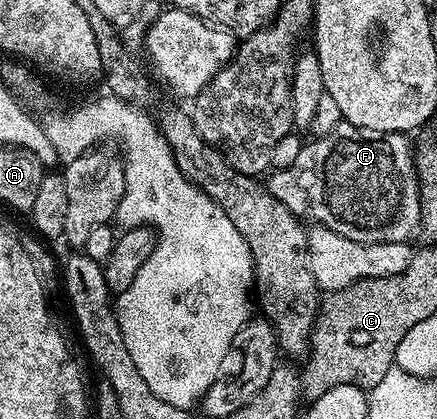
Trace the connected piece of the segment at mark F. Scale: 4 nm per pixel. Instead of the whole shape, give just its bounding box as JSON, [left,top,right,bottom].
[267,122,421,244]

